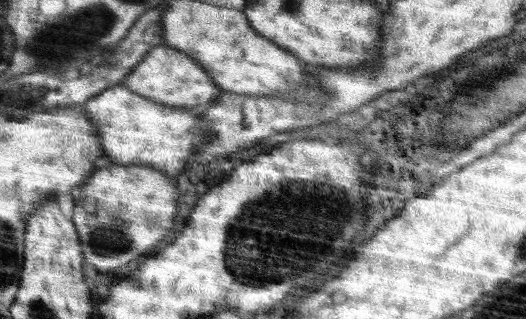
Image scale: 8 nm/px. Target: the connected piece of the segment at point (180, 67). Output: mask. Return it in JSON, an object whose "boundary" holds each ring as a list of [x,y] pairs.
{"boundary":[[[162,44],[151,48],[144,60],[130,72],[129,78],[127,77],[121,85],[138,96],[174,108],[203,107],[224,94],[194,57]]]}

